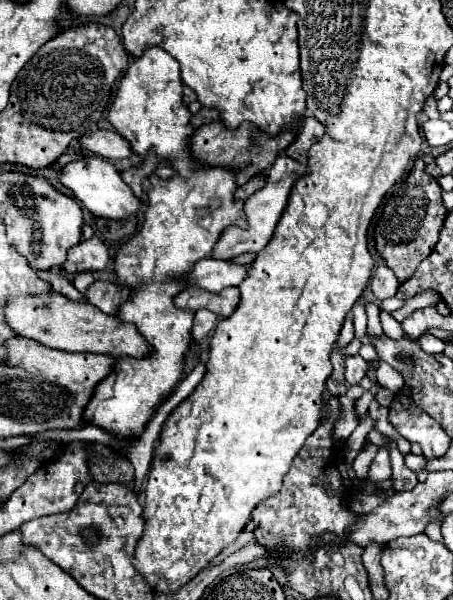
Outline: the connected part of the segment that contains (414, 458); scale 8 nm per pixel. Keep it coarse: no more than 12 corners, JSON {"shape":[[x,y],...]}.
{"shape":[[405,456],[405,464],[414,472],[425,470],[424,456]]}

